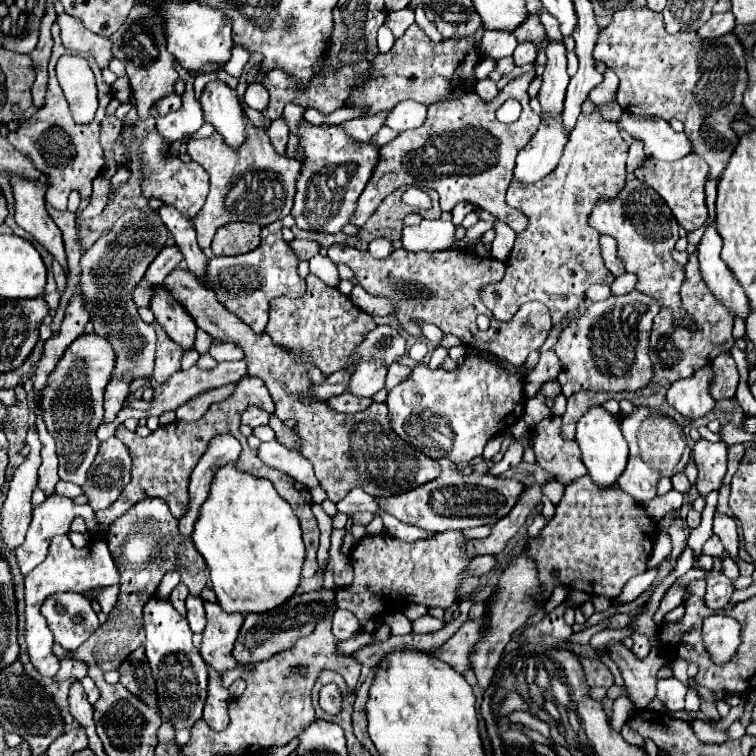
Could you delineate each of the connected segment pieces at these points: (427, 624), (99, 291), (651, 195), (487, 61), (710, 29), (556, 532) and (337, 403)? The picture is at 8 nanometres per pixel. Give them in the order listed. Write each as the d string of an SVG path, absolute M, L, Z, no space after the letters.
M428 614L412 622L412 626L414 626L414 632L416 632L416 634L422 634L422 632L434 632L434 630L440 630L440 628L442 628L442 624L444 624L442 620L436 620L436 618L428 616Z
M132 208L122 214L120 220L114 222L108 236L102 236L80 260L80 286L90 318L94 322L94 332L106 336L116 350L116 368L112 376L122 376L124 380L134 380L140 376L150 378L154 370L156 332L138 316L130 294L142 280L156 254L164 248L166 238L168 230L156 212Z
M638 178L628 180L616 198L600 198L590 214L590 224L600 234L608 234L618 242L618 256L626 262L626 270L638 276L636 290L660 300L664 308L670 308L676 324L690 326L688 318L684 318L678 296L684 282L684 266L672 258L672 250L678 240L678 222L672 218L668 204L664 204L656 190Z
M484 58L478 66L476 66L476 78L478 80L482 80L482 78L486 78L494 68L496 68L496 60L492 60L492 58Z
M724 12L724 14L714 14L700 30L700 38L708 40L708 38L720 38L724 34L730 34L734 28L734 14L732 12Z
M588 474L580 476L578 480L570 482L566 486L566 492L556 506L554 518L544 526L540 538L528 540L528 554L536 560L538 572L540 572L540 582L544 586L544 594L550 596L554 588L554 578L550 576L550 568L558 570L560 576L558 580L576 590L588 590L592 594L600 594L606 598L616 598L620 596L624 584L648 570L648 558L652 554L654 542L658 538L658 526L656 522L646 514L644 506L640 506L632 496L624 494L618 486L596 486Z
M342 394L342 396L330 398L328 404L336 412L360 412L372 404L372 398L356 398L352 394Z

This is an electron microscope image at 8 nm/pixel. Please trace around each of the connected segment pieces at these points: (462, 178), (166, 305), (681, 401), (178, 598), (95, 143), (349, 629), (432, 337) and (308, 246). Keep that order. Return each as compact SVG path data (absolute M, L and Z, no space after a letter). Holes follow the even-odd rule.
M532 68L528 74L514 78L490 102L482 100L478 94L464 94L464 98L446 100L446 102L438 102L438 104L428 106L426 120L420 128L400 132L392 142L388 142L380 148L380 162L376 164L376 170L372 172L372 178L368 180L364 194L360 194L360 198L358 198L358 208L356 208L356 214L352 218L352 224L362 226L374 214L376 206L380 206L380 202L388 194L392 194L392 190L398 190L402 186L416 186L420 190L428 190L428 188L436 190L440 196L440 208L446 212L450 212L458 202L470 202L478 208L490 212L498 220L510 224L516 232L522 232L528 226L528 218L520 210L506 204L506 190L512 182L512 170L514 170L516 154L530 142L530 138L536 134L536 130L540 126L540 116L530 108L530 98L526 92L530 82L534 80L534 76L536 76L536 68ZM506 98L514 98L522 104L522 114L512 124L502 124L496 120L496 110L506 102Z
M154 286L152 288L152 300L150 308L156 316L156 320L162 324L166 334L178 342L184 350L194 346L194 334L196 334L196 324L192 322L192 316L188 310L184 310L164 286Z
M704 366L702 370L696 370L690 378L676 380L668 390L668 404L682 414L682 418L698 420L704 418L714 408L714 400L708 392L712 380L712 368Z
M178 584L174 590L172 590L172 594L170 594L170 602L176 606L176 610L184 616L186 614L186 606L184 606L184 602L186 602L186 598L188 598L188 588L186 588L186 584Z
M58 24L52 26L52 38L54 38L54 48L52 48L52 58L50 58L50 64L48 64L48 90L46 90L46 104L36 110L34 116L30 116L28 120L20 122L16 130L8 132L8 142L28 154L34 162L34 166L38 170L42 170L48 178L50 178L50 186L48 186L48 192L46 192L46 202L50 206L66 206L66 200L68 200L68 194L72 190L78 190L82 198L88 198L92 194L92 180L100 174L102 170L102 164L104 164L104 156L102 156L102 146L100 146L100 122L104 120L106 116L106 106L108 102L112 100L112 90L110 86L102 80L102 74L100 74L100 68L96 66L96 62L92 64L94 66L94 74L96 74L96 84L98 90L98 112L96 112L96 118L90 122L90 124L76 124L72 120L72 114L70 114L70 108L68 108L68 102L60 90L60 84L56 80L56 74L54 74L54 66L56 66L56 60L66 54L68 50L62 46L60 42L60 32L58 32Z
M336 610L332 616L332 634L336 640L348 640L360 628L356 616L350 610Z
M420 322L422 334L434 345L438 346L442 340L444 333L435 325Z
M295 238L289 245L299 262L302 262L302 260L310 260L320 250L320 244L318 242L310 242L307 239Z

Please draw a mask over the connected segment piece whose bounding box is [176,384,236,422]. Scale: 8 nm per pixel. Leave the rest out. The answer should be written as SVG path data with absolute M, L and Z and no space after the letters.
M228 384L228 386L220 386L220 388L214 388L214 390L208 390L204 394L198 394L194 398L190 398L186 404L182 404L178 410L176 410L176 416L178 420L184 420L184 422L192 422L192 420L198 420L200 416L204 416L206 408L212 404L212 402L220 402L222 398L230 396L234 392L236 384Z

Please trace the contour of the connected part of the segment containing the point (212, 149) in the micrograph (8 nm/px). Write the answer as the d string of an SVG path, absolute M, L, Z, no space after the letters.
M244 116L244 122L248 122L248 138L244 140L244 146L236 146L236 150L232 150L232 146L228 146L216 132L208 138L188 142L188 154L192 160L210 174L210 194L204 208L192 220L198 232L200 248L208 248L214 232L228 222L242 220L266 226L282 220L292 210L296 178L300 176L302 162L280 156L274 150L266 130L258 130L248 116Z

